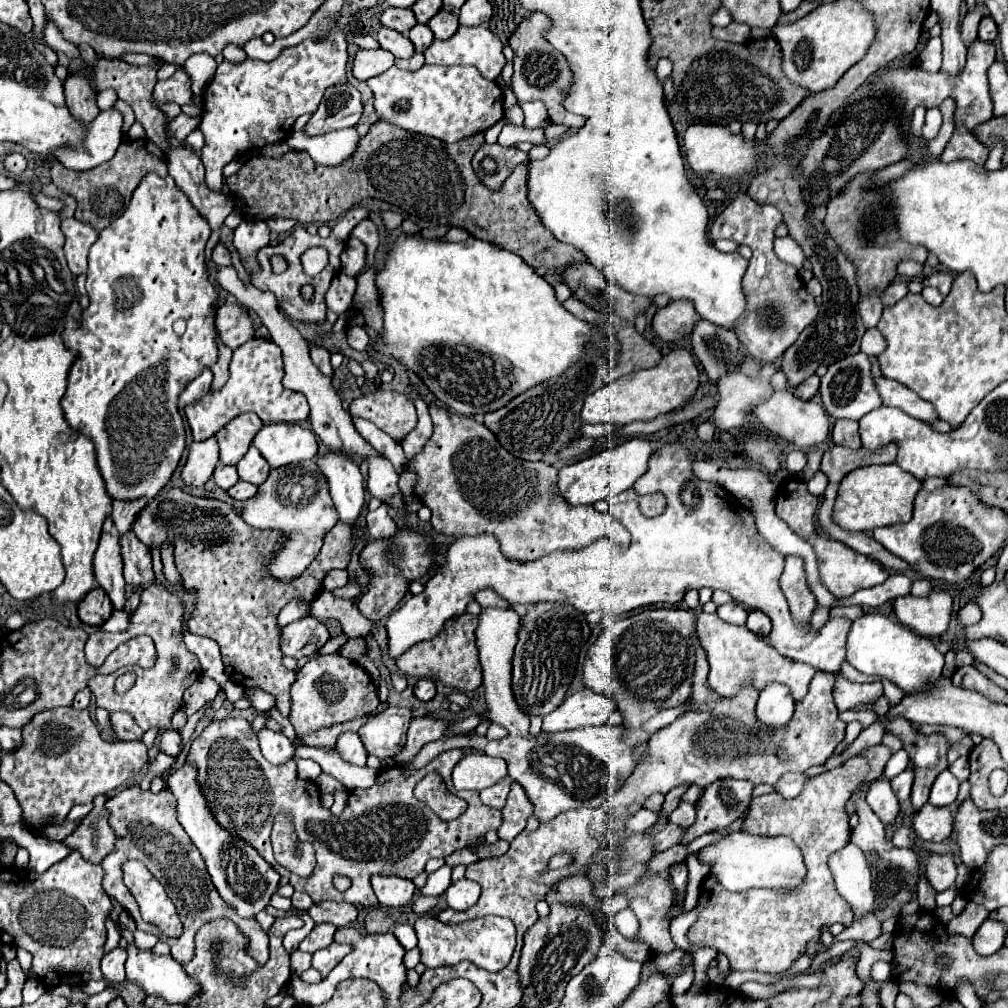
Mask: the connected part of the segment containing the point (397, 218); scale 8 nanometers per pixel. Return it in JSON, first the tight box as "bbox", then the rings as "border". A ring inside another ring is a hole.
{"bbox":[382,211,406,231],"border":[[[386,211],[386,213],[382,213],[382,219],[384,219],[386,229],[392,231],[392,229],[398,229],[398,227],[402,225],[402,221],[406,219],[406,215],[402,215],[402,213],[394,213],[394,211]]]}

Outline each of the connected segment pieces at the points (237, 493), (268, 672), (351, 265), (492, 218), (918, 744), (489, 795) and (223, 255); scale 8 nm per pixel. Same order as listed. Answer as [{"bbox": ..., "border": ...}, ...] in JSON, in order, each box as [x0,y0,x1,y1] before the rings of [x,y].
[{"bbox":[228,481,258,501],"border":[[[238,481],[236,485],[232,485],[232,487],[228,489],[228,495],[234,497],[234,499],[240,499],[240,501],[246,501],[246,499],[250,499],[250,497],[256,495],[256,489],[258,489],[258,487],[252,485],[252,483]]]},{"bbox":[132,487,352,715],"border":[[[164,487],[132,523],[132,531],[144,545],[172,541],[176,549],[176,567],[184,587],[198,591],[198,603],[188,629],[196,635],[210,637],[218,643],[222,661],[232,669],[230,679],[244,687],[258,687],[272,693],[278,711],[290,715],[290,687],[296,673],[282,665],[278,613],[292,597],[314,597],[330,569],[344,569],[352,557],[350,525],[338,521],[324,537],[318,557],[292,581],[278,581],[268,571],[266,547],[276,545],[276,537],[252,529],[240,521],[240,513],[228,503],[204,497],[192,497],[178,487]]]},{"bbox":[340,239,366,277],"border":[[[350,239],[346,242],[346,247],[340,255],[340,261],[342,261],[342,273],[350,277],[358,275],[358,271],[363,269],[366,265],[366,247],[362,241],[358,239]]]},{"bbox":[226,121,584,269],"border":[[[376,121],[366,137],[360,137],[358,147],[354,155],[344,161],[338,167],[326,167],[312,161],[312,157],[306,151],[288,151],[282,157],[252,157],[248,159],[238,173],[226,179],[226,185],[234,197],[238,197],[244,203],[244,217],[250,221],[266,221],[272,217],[292,217],[300,223],[330,223],[336,221],[342,213],[346,213],[350,207],[360,203],[362,199],[380,199],[386,203],[392,203],[406,211],[408,215],[428,221],[430,225],[454,225],[466,229],[472,237],[494,243],[502,249],[508,249],[512,253],[518,253],[528,265],[532,267],[546,267],[546,269],[560,269],[574,261],[584,261],[584,255],[570,245],[558,243],[552,233],[542,225],[536,211],[526,199],[526,175],[528,167],[519,165],[514,169],[500,193],[492,193],[490,189],[484,189],[480,185],[480,179],[472,171],[472,155],[474,145],[482,145],[484,135],[470,135],[466,139],[460,139],[454,145],[446,145],[438,139],[416,135],[410,131],[404,131],[388,121]]]},{"bbox":[884,717,950,811],"border":[[[896,717],[892,721],[886,721],[884,725],[886,733],[892,733],[900,737],[902,747],[910,753],[914,769],[914,787],[912,787],[912,805],[918,811],[930,795],[930,787],[938,773],[942,773],[948,767],[946,753],[950,743],[944,735],[922,735],[914,731],[912,723],[904,717]]]},{"bbox":[480,777,512,809],"border":[[[506,777],[502,781],[498,781],[496,785],[480,791],[480,799],[484,801],[484,805],[488,807],[494,807],[494,809],[502,809],[504,807],[504,801],[508,797],[508,791],[510,791],[510,785],[512,785],[512,779]]]},{"bbox":[212,243,230,265],"border":[[[218,243],[218,245],[212,249],[212,261],[214,261],[216,265],[230,265],[230,251],[228,251],[222,243]]]}]

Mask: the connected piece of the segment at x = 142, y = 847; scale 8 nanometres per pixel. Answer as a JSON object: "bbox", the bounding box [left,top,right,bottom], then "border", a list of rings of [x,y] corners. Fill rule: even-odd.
{"bbox":[102,785,270,966],"border":[[[132,785],[128,789],[120,791],[118,795],[108,797],[104,807],[108,811],[108,823],[110,823],[112,831],[116,833],[114,851],[110,851],[102,861],[102,867],[106,871],[106,875],[104,875],[104,891],[110,895],[110,899],[116,899],[134,917],[138,929],[150,931],[152,927],[140,917],[140,909],[138,909],[134,897],[128,893],[128,889],[122,883],[120,865],[124,861],[128,861],[128,859],[142,861],[150,869],[150,873],[154,877],[158,877],[158,881],[166,887],[168,895],[176,903],[176,909],[180,909],[180,917],[182,917],[183,924],[181,936],[178,938],[165,938],[165,942],[170,947],[171,956],[178,963],[186,963],[186,961],[192,959],[196,929],[200,929],[200,925],[204,925],[206,921],[212,921],[212,919],[218,919],[218,917],[232,919],[246,933],[246,937],[250,937],[250,955],[259,966],[268,961],[270,951],[268,951],[266,933],[262,931],[262,927],[256,921],[256,917],[252,917],[252,919],[240,917],[234,907],[226,905],[218,897],[216,887],[212,885],[208,873],[204,873],[204,861],[202,861],[198,849],[192,845],[192,841],[188,841],[182,825],[176,819],[176,799],[174,799],[174,795],[172,795],[172,791],[168,787],[164,787],[160,793],[154,795],[150,791],[142,791],[140,785]]]}

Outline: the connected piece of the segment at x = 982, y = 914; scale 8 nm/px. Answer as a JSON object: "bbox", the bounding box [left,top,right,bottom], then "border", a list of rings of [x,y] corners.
{"bbox":[946,901,988,937],"border":[[[968,901],[968,905],[964,907],[964,911],[960,915],[956,915],[946,927],[952,935],[964,935],[964,937],[974,937],[974,933],[978,931],[978,927],[986,921],[988,911],[980,905],[972,905],[972,901]]]}

